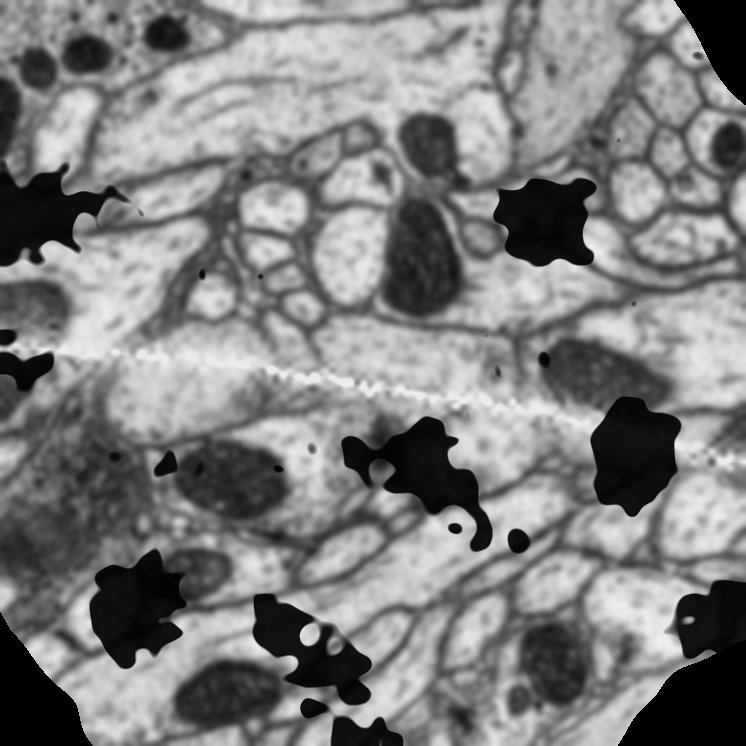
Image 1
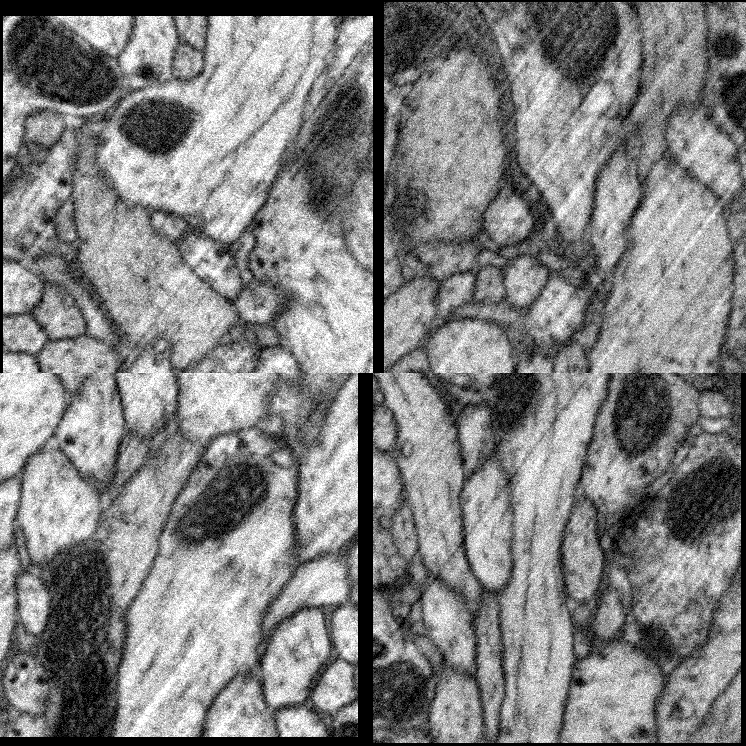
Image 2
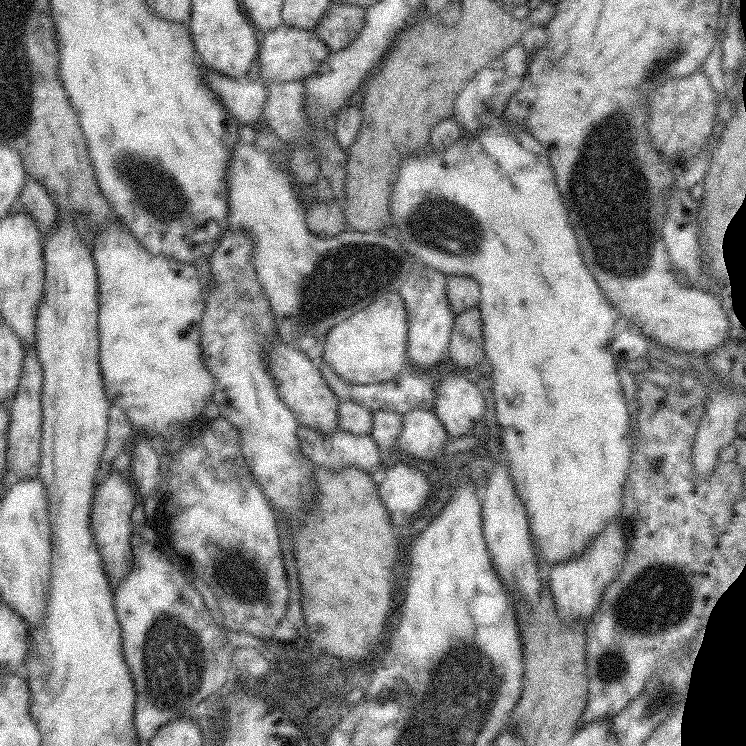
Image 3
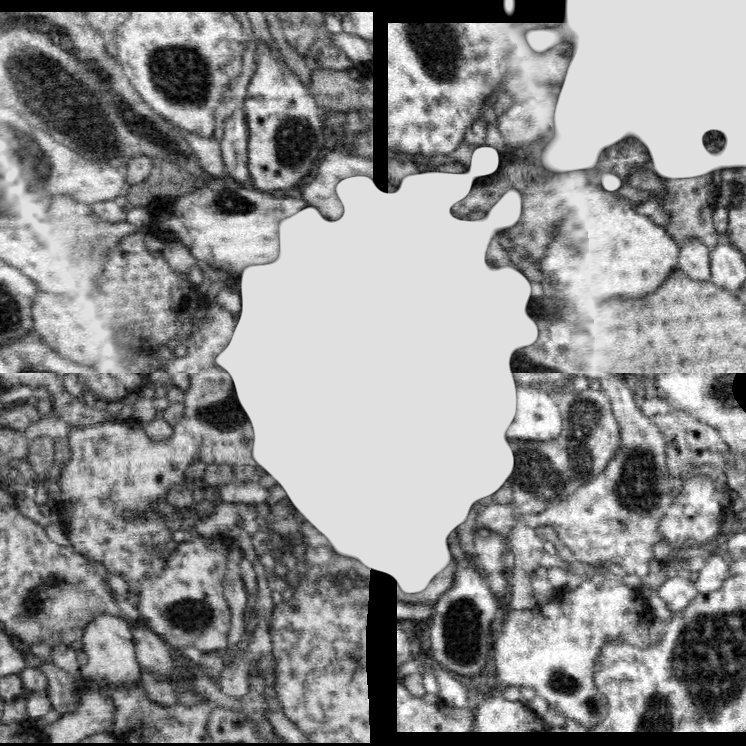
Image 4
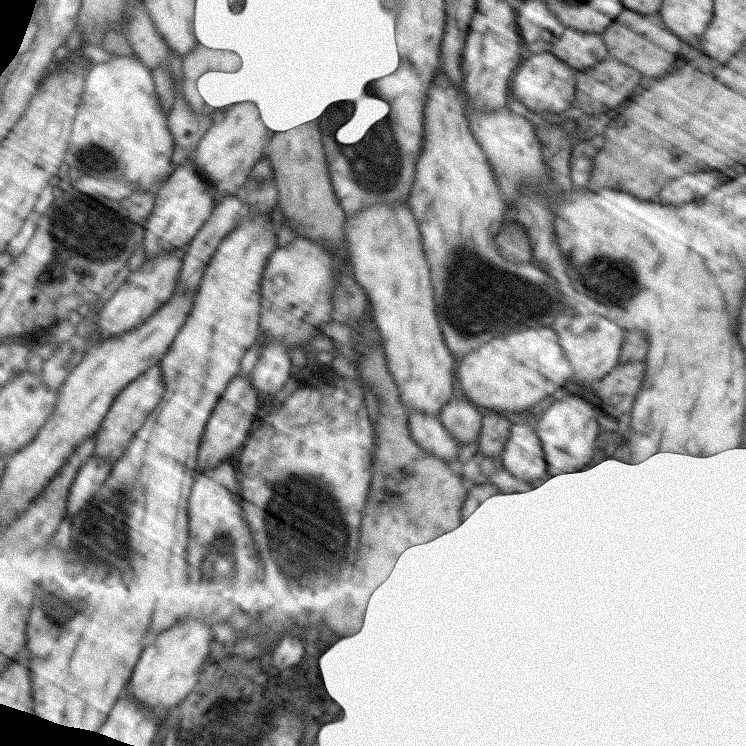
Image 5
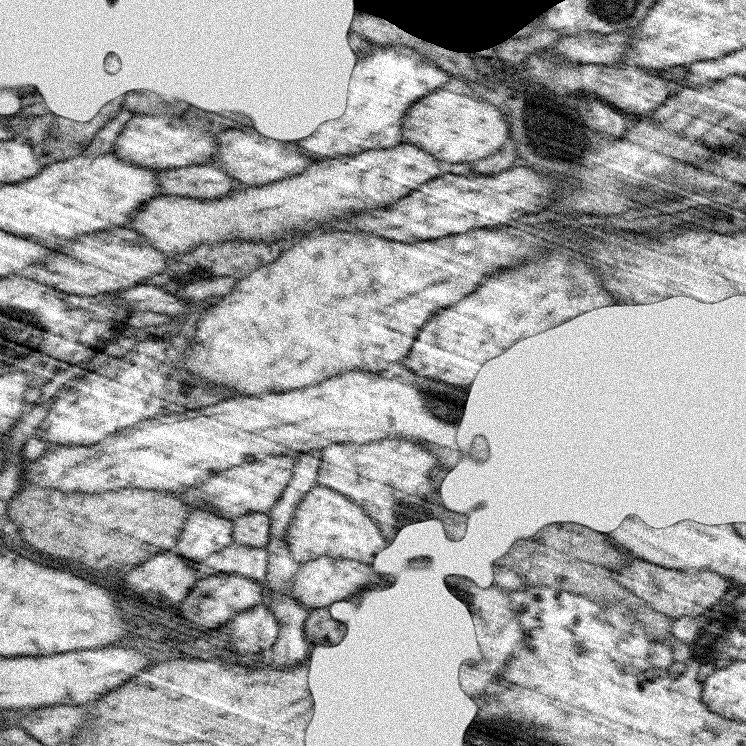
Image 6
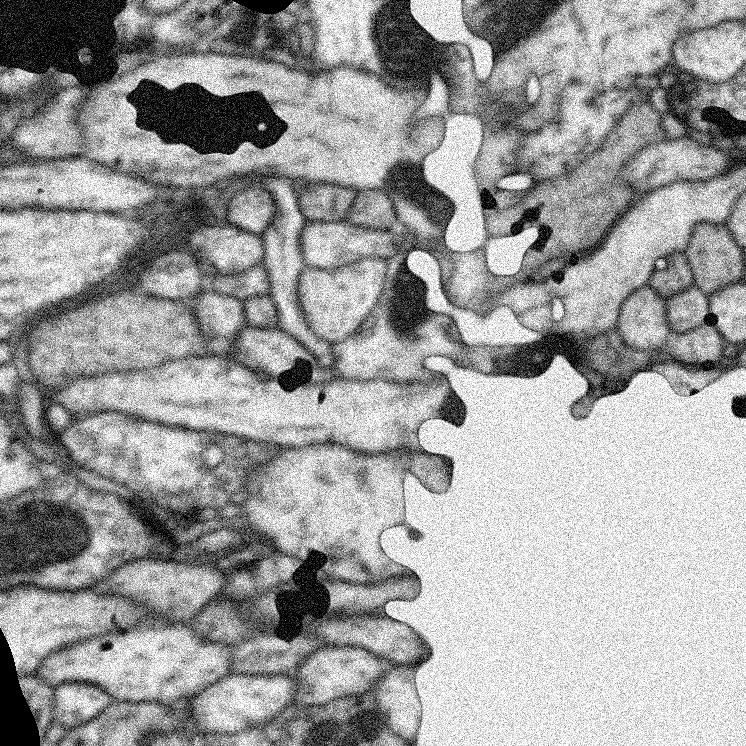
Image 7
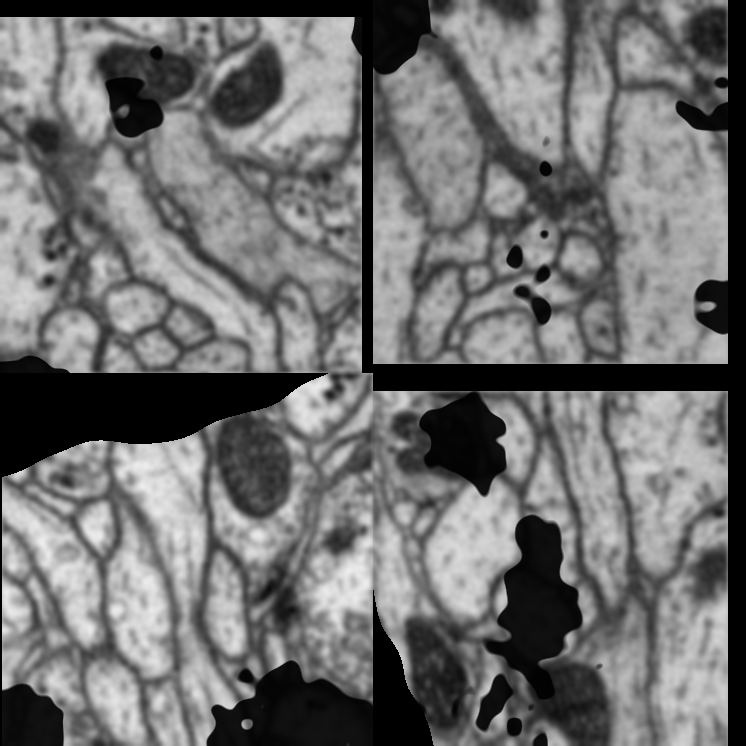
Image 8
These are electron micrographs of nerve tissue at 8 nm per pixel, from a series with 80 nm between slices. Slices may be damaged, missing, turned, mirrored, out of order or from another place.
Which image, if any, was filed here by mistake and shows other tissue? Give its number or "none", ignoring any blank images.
4

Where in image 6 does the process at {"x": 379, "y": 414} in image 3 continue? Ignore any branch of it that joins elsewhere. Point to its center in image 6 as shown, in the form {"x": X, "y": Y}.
{"x": 251, "y": 562}

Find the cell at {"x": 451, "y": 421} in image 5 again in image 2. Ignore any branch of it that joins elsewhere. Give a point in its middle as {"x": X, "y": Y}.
{"x": 458, "y": 288}

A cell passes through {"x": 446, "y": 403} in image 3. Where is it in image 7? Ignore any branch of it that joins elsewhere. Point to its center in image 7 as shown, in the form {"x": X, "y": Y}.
{"x": 253, "y": 210}

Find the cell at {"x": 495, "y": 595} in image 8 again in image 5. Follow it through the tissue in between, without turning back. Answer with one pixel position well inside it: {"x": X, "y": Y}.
{"x": 224, "y": 64}

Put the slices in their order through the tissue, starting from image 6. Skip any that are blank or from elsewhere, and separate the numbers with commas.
6, 7, 8, 3, 2, 1, 5

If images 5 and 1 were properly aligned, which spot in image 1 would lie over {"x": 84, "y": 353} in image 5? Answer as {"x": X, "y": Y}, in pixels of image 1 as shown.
{"x": 438, "y": 679}

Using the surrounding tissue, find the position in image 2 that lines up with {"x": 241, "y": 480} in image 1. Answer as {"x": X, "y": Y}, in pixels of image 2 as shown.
{"x": 697, "y": 512}

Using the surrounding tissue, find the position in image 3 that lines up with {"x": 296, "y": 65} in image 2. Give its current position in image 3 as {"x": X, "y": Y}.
{"x": 575, "y": 284}

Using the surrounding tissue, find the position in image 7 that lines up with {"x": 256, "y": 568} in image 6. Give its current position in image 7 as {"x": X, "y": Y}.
{"x": 255, "y": 269}

